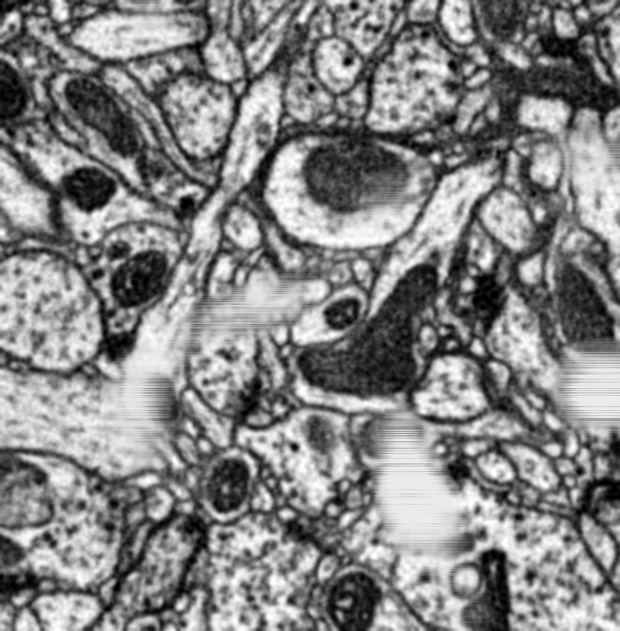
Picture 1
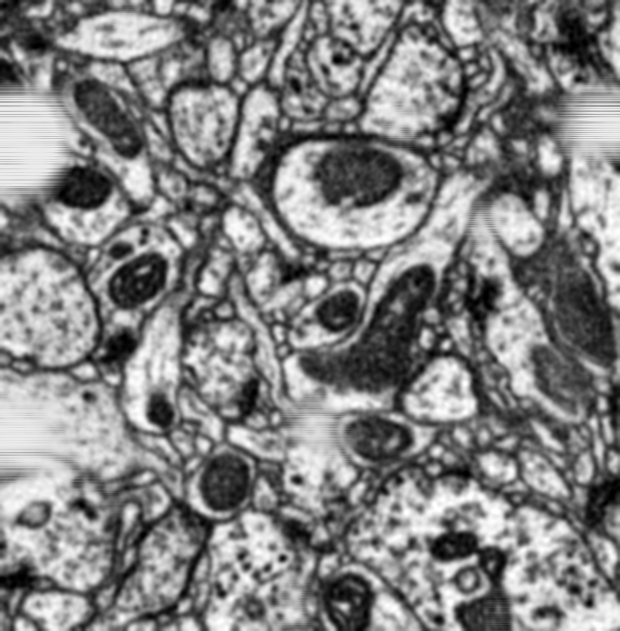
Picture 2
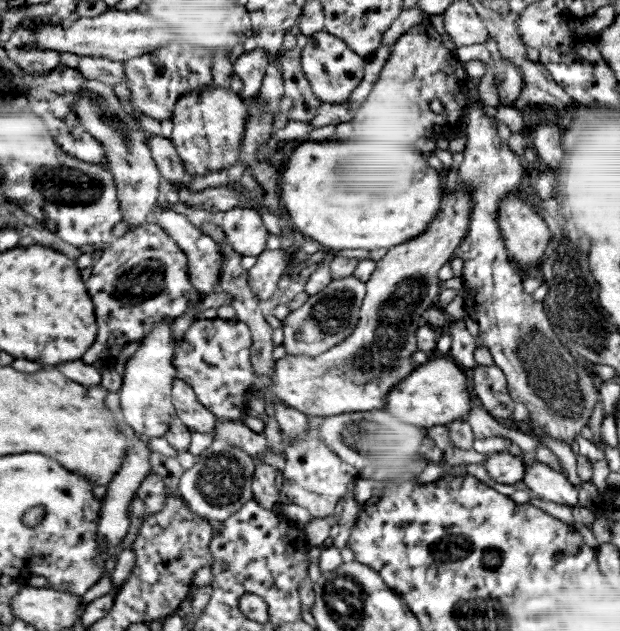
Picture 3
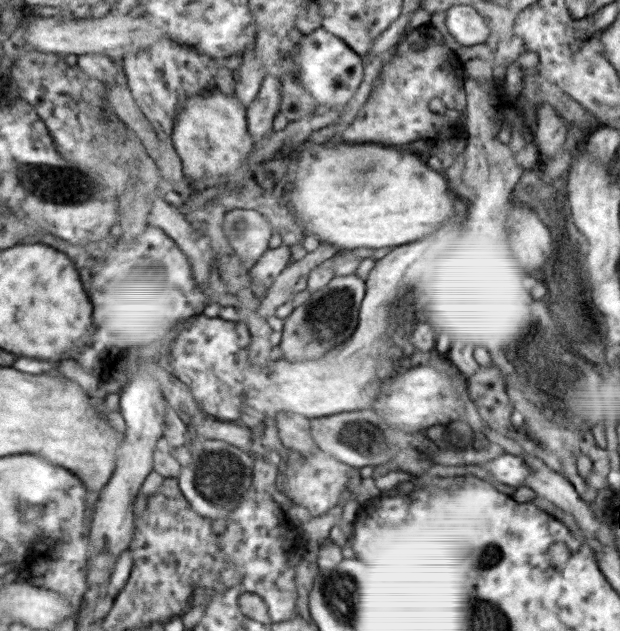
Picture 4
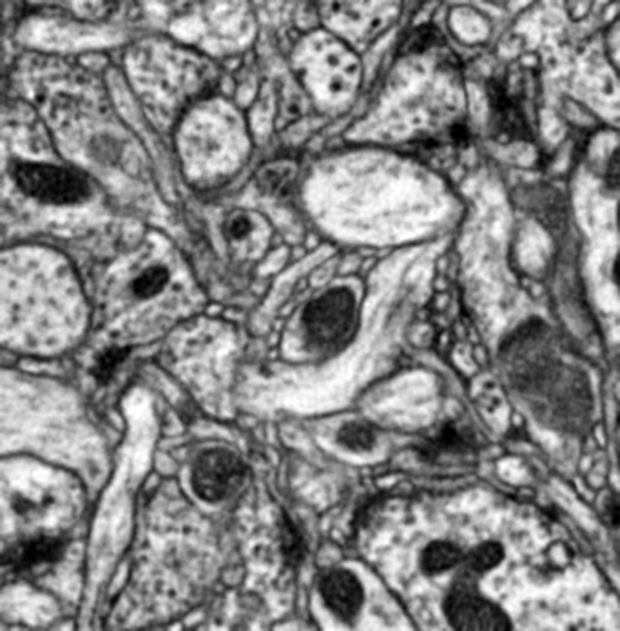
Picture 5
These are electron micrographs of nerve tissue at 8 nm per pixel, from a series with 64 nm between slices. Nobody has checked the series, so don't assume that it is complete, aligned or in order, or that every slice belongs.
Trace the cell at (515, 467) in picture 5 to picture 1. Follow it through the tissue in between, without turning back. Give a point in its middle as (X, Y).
(493, 466)

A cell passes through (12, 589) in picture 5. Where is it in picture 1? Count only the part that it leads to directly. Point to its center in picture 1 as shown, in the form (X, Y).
(61, 615)

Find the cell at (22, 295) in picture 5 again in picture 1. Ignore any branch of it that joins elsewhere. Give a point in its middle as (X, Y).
(34, 301)

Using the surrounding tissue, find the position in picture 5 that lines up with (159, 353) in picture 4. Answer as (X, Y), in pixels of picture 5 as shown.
(159, 353)

